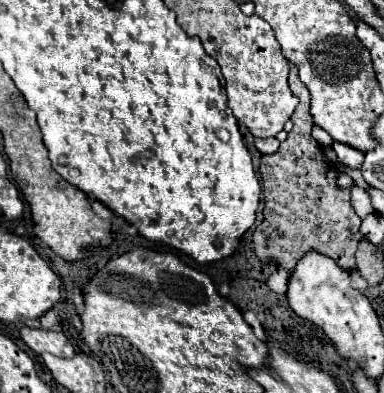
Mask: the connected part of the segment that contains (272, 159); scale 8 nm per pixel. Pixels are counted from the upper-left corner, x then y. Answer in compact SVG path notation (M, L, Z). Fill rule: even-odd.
M290 68L290 88L292 92L300 98L298 108L292 114L292 122L294 128L288 132L288 138L280 144L276 154L270 156L262 156L260 162L260 176L262 176L262 188L264 188L264 220L262 224L256 228L254 236L252 236L252 244L254 244L254 252L260 258L260 262L274 262L278 268L284 268L288 274L292 274L292 270L296 268L298 260L302 256L306 256L308 252L320 252L324 256L330 256L332 260L336 260L336 264L346 270L352 272L356 268L354 264L354 252L358 242L362 240L360 234L360 218L356 216L352 204L350 204L350 188L340 188L337 184L338 171L332 167L330 162L326 162L324 158L324 150L322 146L312 138L312 116L308 112L310 108L310 92L304 88L304 84L300 84L300 78L296 78L296 70Z

